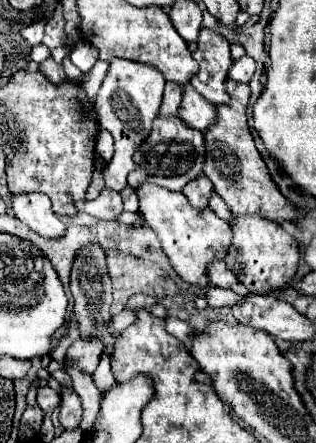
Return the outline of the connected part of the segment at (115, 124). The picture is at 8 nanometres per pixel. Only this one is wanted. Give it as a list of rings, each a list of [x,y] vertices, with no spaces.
[[[123,58],[111,60],[109,72],[95,100],[97,120],[101,128],[111,132],[115,140],[115,156],[103,170],[107,188],[119,192],[127,186],[127,174],[135,168],[131,154],[139,148],[139,142],[143,142],[143,136],[147,138],[147,130],[151,128],[153,118],[159,114],[159,106],[163,98],[163,84],[165,84],[163,74],[149,64],[135,62],[135,60],[123,60]]]

